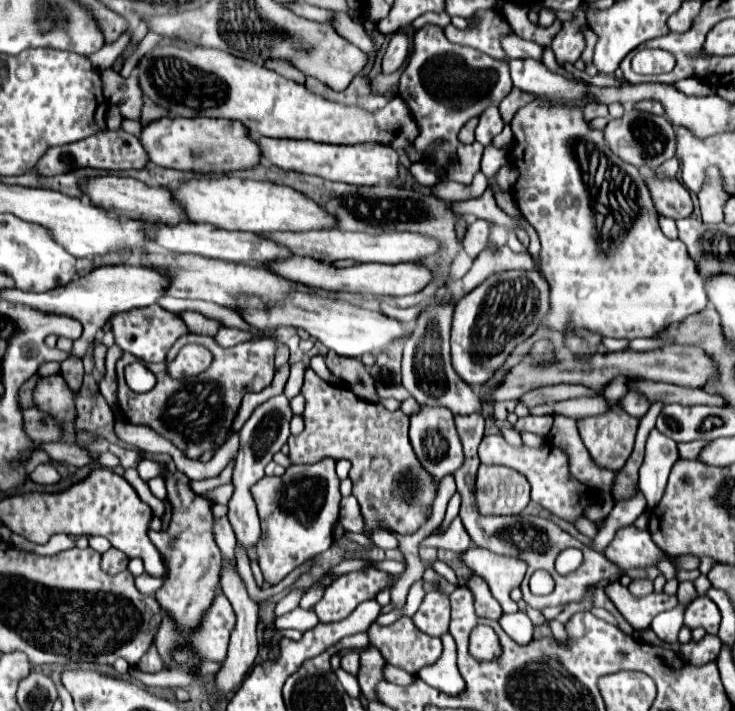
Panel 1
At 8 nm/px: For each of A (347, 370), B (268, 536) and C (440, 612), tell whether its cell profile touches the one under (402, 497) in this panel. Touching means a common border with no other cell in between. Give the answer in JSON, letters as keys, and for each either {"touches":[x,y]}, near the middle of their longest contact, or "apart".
{"A":{"touches":[359,396]},"B":{"touches":[315,462]},"C":"apart"}

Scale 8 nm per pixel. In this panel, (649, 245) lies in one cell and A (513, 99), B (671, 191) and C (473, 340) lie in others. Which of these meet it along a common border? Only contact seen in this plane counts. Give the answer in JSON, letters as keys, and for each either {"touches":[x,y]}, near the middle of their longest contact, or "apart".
{"A":{"touches":[522,107]},"B":{"touches":[651,196]},"C":{"touches":[548,295]}}

